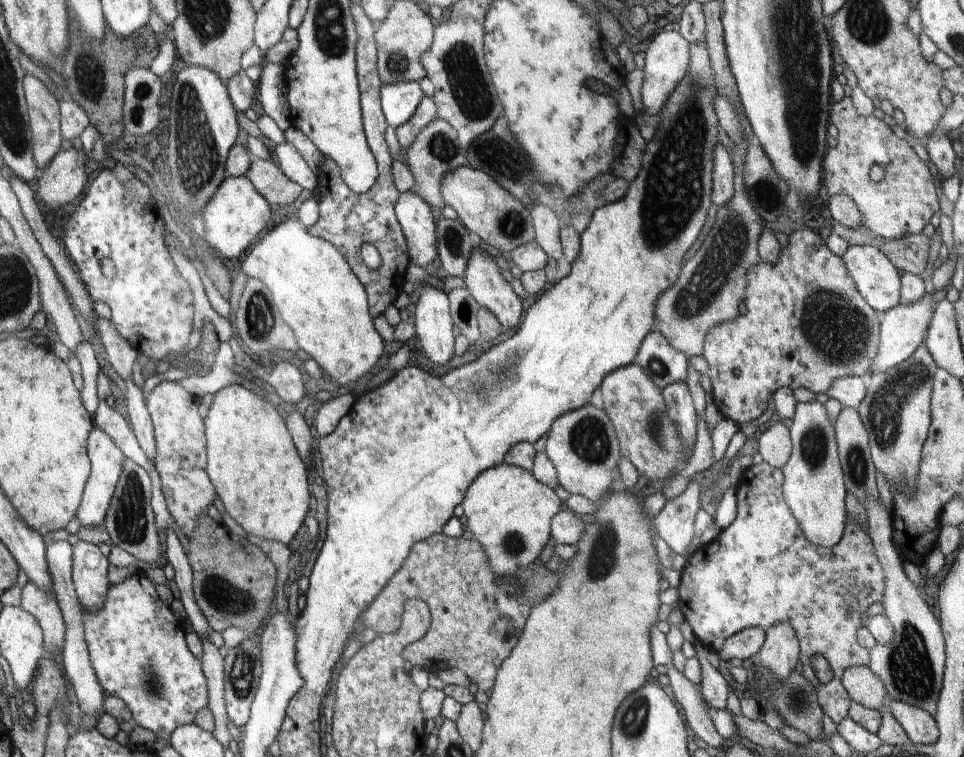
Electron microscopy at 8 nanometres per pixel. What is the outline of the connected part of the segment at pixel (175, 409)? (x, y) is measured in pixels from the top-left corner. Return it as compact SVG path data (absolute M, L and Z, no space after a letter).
M164 380L146 398L156 442L154 464L158 471L168 512L180 532L190 538L198 526L198 516L213 504L215 488L206 472L207 444L205 422L198 413L199 399L180 386L179 381Z

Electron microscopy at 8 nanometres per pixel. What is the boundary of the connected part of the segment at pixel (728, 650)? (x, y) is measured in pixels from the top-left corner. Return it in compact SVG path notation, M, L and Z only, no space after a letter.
M744 628L727 638L722 644L720 652L716 652L716 654L723 662L731 658L755 659L764 646L765 640L765 632L762 628Z

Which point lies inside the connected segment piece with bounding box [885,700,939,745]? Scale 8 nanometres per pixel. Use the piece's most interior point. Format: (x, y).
(921, 728)

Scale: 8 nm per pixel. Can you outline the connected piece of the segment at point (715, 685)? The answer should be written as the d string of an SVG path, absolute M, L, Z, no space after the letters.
M700 640L693 642L702 671L702 682L700 682L700 694L708 706L716 710L726 710L726 698L730 694L727 674L723 670L716 670L715 665L708 660L709 648L706 648Z

